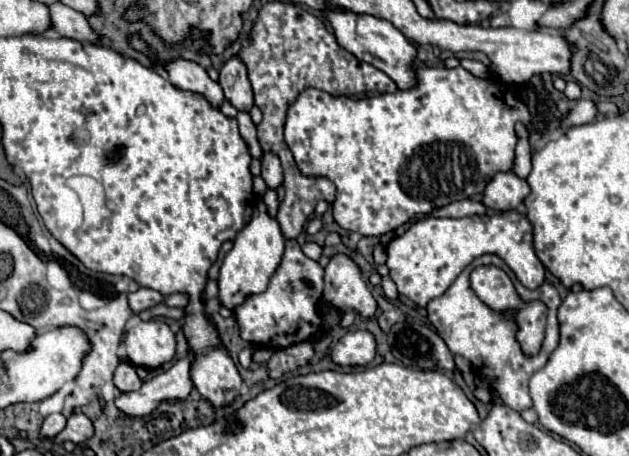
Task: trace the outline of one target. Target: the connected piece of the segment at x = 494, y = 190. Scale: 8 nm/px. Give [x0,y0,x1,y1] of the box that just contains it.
[483,172,529,210]

